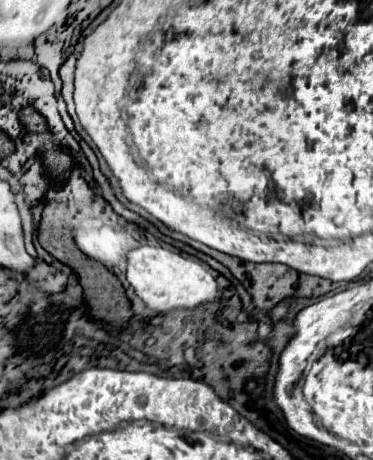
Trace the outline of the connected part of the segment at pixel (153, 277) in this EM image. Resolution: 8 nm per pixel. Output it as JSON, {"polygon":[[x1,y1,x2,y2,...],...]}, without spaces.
{"polygon":[[137,247,127,255,127,281,133,285,137,297,155,313,167,313,171,309,193,309,205,301,219,303,223,293,217,289,213,275,197,261,185,259,163,247]]}

